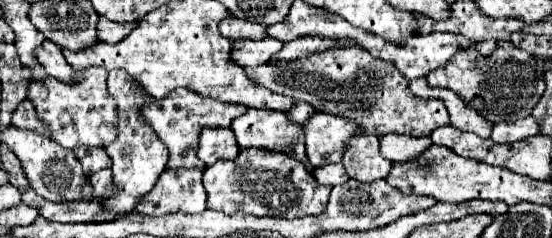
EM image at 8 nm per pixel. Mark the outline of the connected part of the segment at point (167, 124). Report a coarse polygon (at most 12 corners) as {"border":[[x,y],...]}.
{"border":[[188,89],[146,97],[140,117],[170,157],[168,169],[204,169],[202,127],[230,127],[244,105]]}

